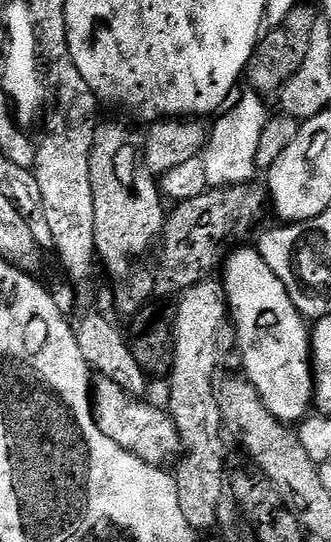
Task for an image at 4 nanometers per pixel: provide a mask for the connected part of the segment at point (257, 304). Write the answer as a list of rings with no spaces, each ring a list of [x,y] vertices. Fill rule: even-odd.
[[[243,247],[228,257],[221,282],[229,308],[229,319],[235,324],[239,338],[237,355],[238,358],[243,358],[242,370],[246,379],[257,389],[261,401],[267,406],[269,413],[273,413],[273,417],[288,425],[298,424],[308,418],[313,407],[313,368],[309,358],[309,327],[308,324],[303,324],[303,319],[291,300],[292,292],[281,285],[277,273],[273,273],[273,269],[265,265],[262,254],[251,247]]]

